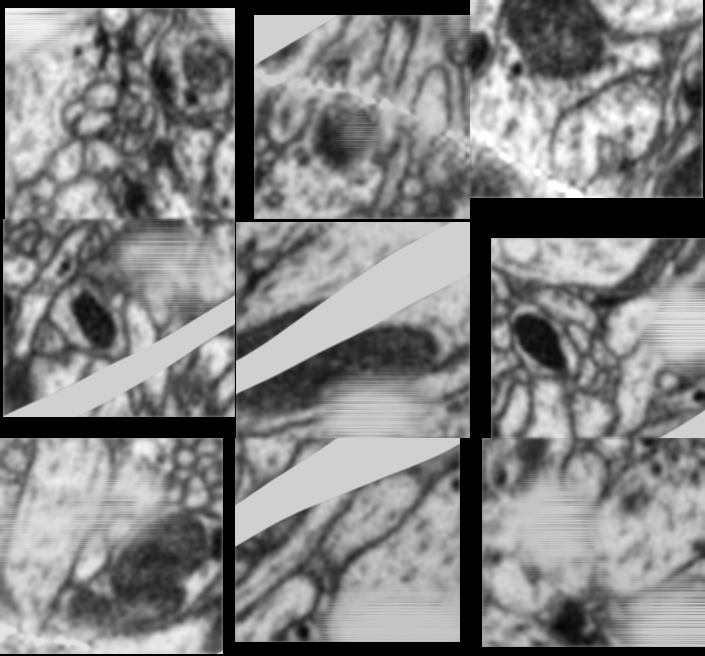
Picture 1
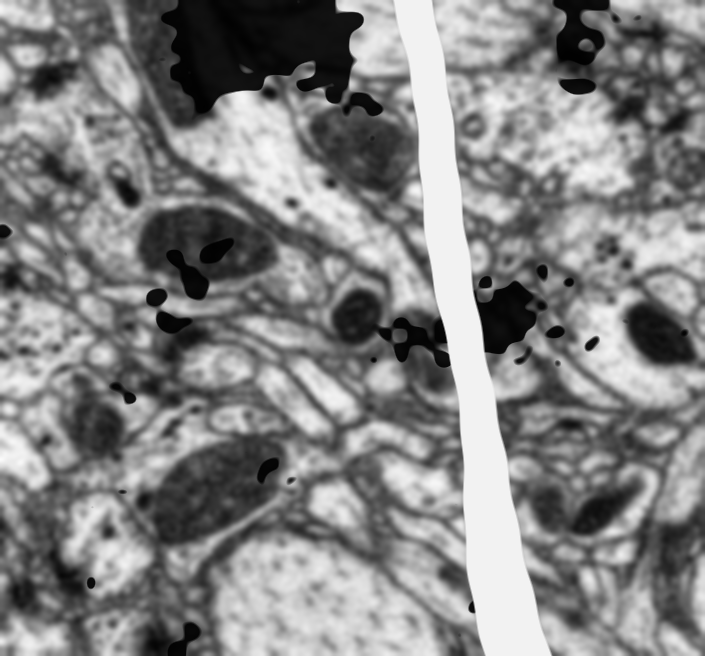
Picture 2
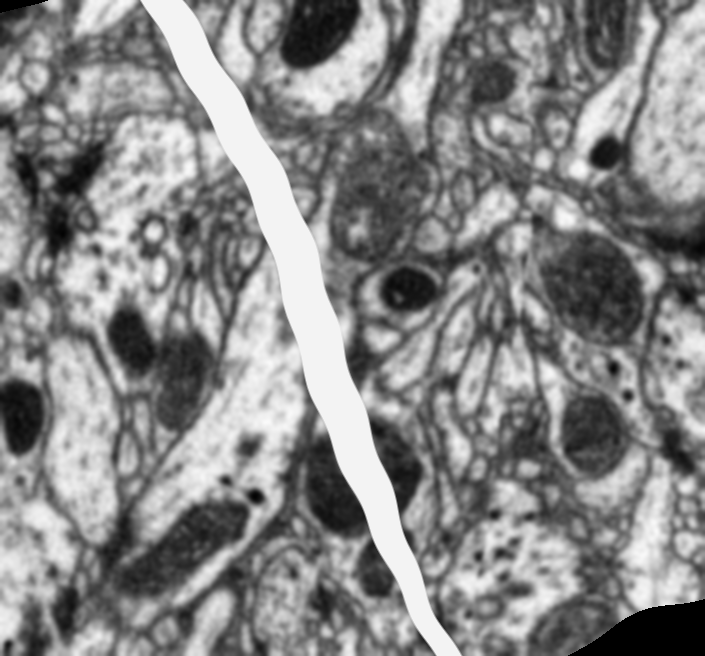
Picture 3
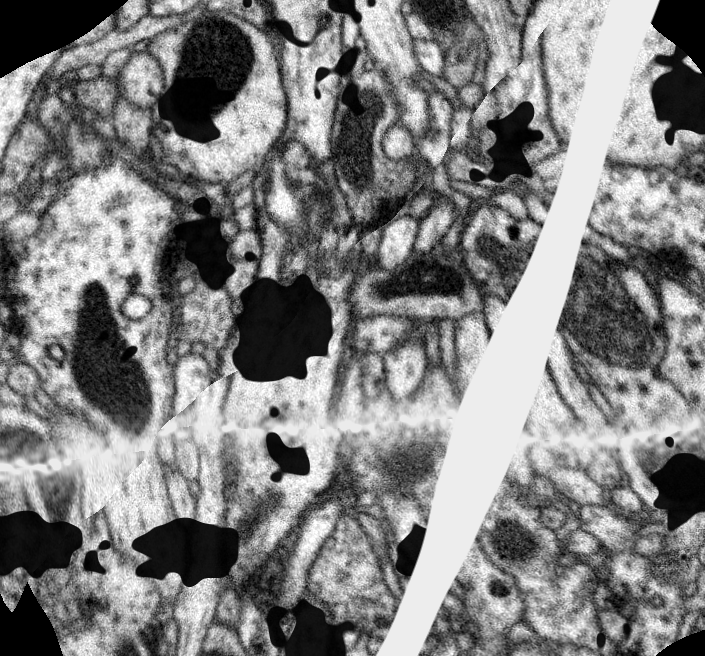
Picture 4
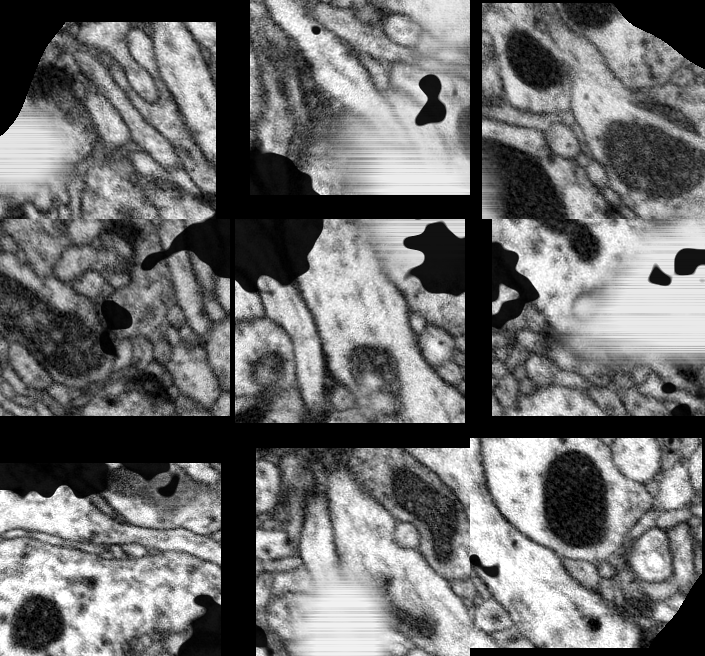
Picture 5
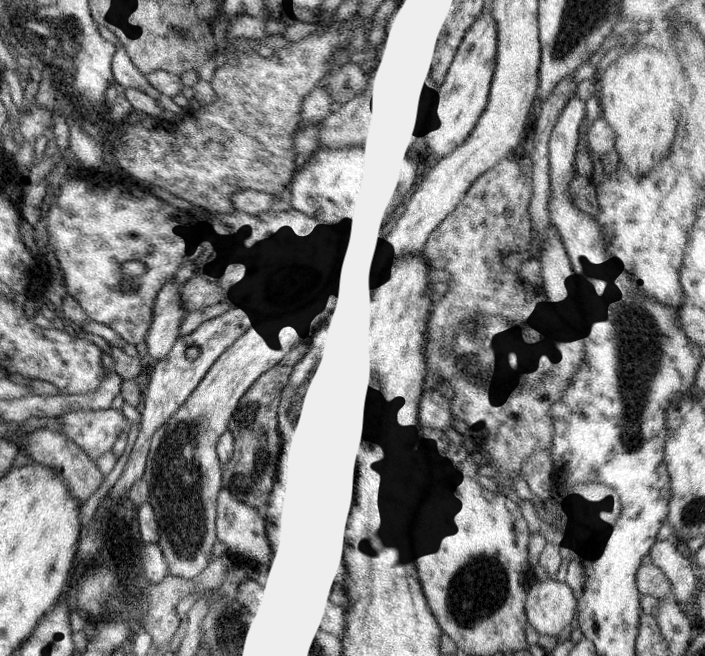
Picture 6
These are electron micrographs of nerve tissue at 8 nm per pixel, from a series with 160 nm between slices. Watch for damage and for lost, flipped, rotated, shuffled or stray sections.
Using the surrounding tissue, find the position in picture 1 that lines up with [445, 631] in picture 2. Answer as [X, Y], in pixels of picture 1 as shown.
[453, 469]

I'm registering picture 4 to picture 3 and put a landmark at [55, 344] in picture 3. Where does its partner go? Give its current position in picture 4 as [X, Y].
[37, 392]

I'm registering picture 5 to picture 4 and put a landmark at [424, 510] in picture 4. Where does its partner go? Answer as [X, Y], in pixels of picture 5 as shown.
[164, 217]

